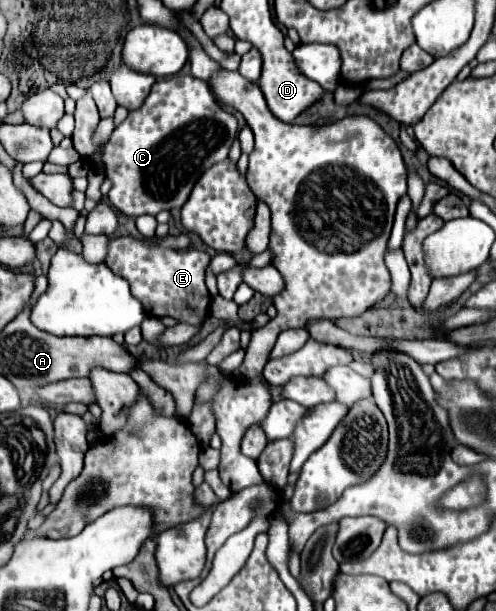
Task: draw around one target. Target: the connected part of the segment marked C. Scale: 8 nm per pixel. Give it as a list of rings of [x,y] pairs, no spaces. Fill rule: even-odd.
[[[179,74],[157,80],[145,104],[139,110],[129,112],[129,116],[122,124],[115,127],[105,150],[101,152],[105,174],[113,182],[113,188],[107,196],[109,202],[119,212],[133,218],[141,214],[155,216],[161,210],[181,208],[189,198],[189,192],[195,186],[199,174],[203,174],[203,170],[211,168],[215,162],[221,162],[223,158],[229,156],[229,146],[235,136],[237,136],[235,116],[219,108],[207,82]]]

